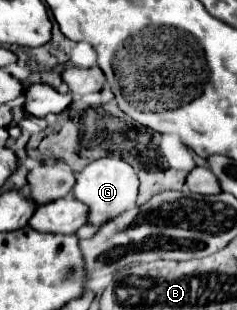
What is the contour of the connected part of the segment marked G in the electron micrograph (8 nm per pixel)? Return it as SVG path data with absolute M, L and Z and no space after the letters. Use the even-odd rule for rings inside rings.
M101 157L93 163L89 163L79 175L77 175L77 183L73 187L73 193L79 201L89 205L89 223L103 223L109 217L115 217L131 207L135 207L135 199L139 193L139 177L137 171L123 161L121 157Z

